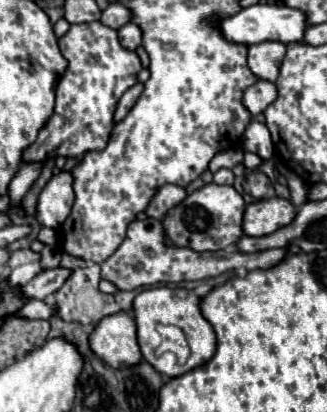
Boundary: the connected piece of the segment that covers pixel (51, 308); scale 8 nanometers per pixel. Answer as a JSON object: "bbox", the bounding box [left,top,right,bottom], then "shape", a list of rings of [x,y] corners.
{"bbox":[19,299,57,319],"shape":[[[31,299],[31,301],[27,301],[27,305],[21,307],[19,315],[29,317],[29,319],[51,319],[53,315],[57,315],[57,311],[55,311],[55,303]]]}

